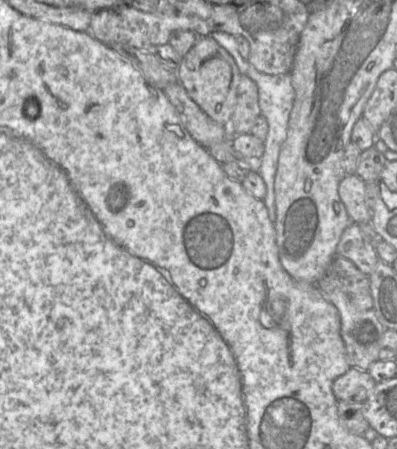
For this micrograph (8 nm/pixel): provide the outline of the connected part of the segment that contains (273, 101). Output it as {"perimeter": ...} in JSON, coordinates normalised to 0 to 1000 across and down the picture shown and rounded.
{"perimeter":[[[537,71],[529,80],[587,127],[607,167],[627,171],[647,189],[650,229],[657,247],[655,256],[665,258],[675,274],[675,296],[670,312],[665,314],[665,341],[655,359],[647,361],[647,381],[670,412],[670,434],[662,450],[673,461],[680,492],[693,501],[693,394],[700,376],[705,334],[723,305],[730,252],[743,220],[743,200],[736,189],[730,163],[700,167],[657,163],[622,134],[610,129],[599,114],[592,80],[567,71]]]}

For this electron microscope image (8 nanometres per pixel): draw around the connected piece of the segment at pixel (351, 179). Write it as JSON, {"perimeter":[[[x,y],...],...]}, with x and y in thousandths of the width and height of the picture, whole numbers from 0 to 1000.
{"perimeter":[[[897,388],[872,390],[856,405],[851,430],[882,483],[882,497],[932,497],[935,470],[922,454],[922,405]]]}

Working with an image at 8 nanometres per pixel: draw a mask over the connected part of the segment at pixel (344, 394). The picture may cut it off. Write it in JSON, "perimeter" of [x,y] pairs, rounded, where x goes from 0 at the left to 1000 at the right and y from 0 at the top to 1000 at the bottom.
{"perimeter":[[[884,817],[841,846],[836,869],[851,893],[917,898],[942,866],[947,851],[927,826]]]}

